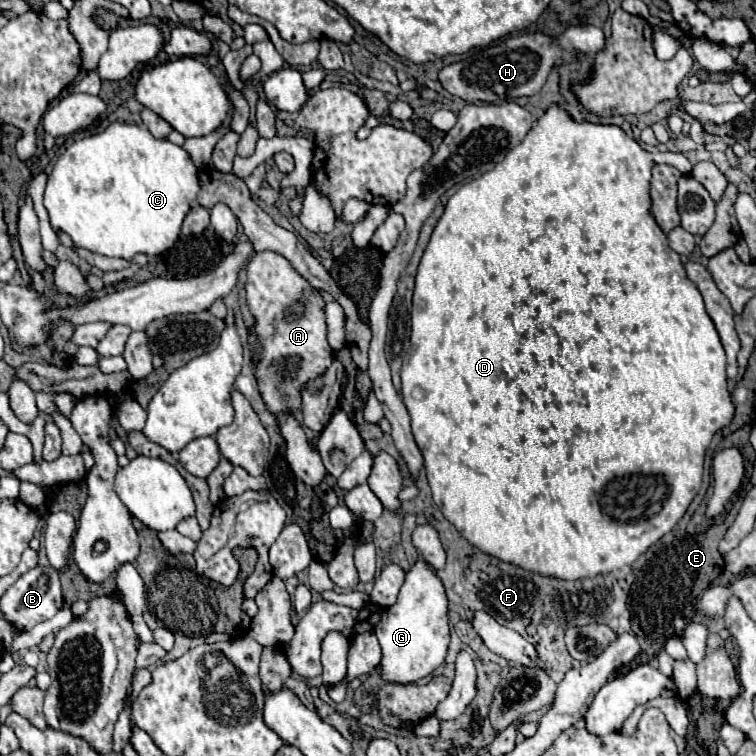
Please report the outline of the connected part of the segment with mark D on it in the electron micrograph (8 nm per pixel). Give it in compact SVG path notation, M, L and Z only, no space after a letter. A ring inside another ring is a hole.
M550 106L546 114L536 122L536 126L526 134L526 138L512 148L506 158L492 168L490 172L482 174L480 178L464 184L448 202L444 208L442 218L438 220L432 238L422 254L422 260L418 264L416 272L416 286L414 286L414 300L412 300L412 338L408 354L404 356L402 364L402 398L412 418L412 434L414 440L424 456L424 468L426 478L432 488L432 498L442 510L442 514L456 526L456 530L470 540L478 550L510 564L518 564L520 568L526 568L528 572L540 574L540 576L554 576L560 580L580 580L580 578L594 578L598 574L606 574L612 570L620 570L634 560L638 560L652 544L656 544L664 534L668 534L684 516L686 508L698 494L702 486L702 464L706 456L706 448L712 442L712 436L730 424L734 416L732 398L726 386L726 354L720 342L720 336L714 328L714 322L704 310L702 296L698 288L686 278L684 266L680 256L668 246L666 234L656 224L652 212L650 212L650 170L652 166L660 162L660 154L652 154L640 148L640 144L632 138L628 138L618 126L604 126L604 124L590 124L590 122L574 122L566 112L562 112L558 106ZM626 476L660 476L654 478L654 486L606 486L610 482L616 482Z

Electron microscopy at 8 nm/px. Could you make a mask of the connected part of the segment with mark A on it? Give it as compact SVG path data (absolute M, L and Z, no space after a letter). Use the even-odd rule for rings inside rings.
M256 252L248 264L246 300L256 320L256 334L264 352L256 364L256 380L260 394L274 416L292 412L300 414L302 386L322 374L334 360L326 340L324 300L322 296L292 268L292 264L274 252Z

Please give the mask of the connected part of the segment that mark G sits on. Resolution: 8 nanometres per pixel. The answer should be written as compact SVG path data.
M418 560L410 572L406 572L406 582L400 588L394 606L384 608L380 622L374 626L382 648L382 660L378 664L380 676L392 684L414 684L430 676L440 664L444 664L450 630L448 630L448 598L436 572L422 560Z

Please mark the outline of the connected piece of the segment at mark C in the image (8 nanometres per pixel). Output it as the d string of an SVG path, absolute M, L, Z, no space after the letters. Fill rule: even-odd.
M112 122L102 134L94 134L94 136L88 136L88 138L82 138L82 140L76 140L60 158L58 162L54 164L54 170L48 178L48 186L46 186L46 194L44 194L44 206L50 214L50 222L52 222L52 228L54 230L64 230L66 234L70 234L70 238L90 250L90 252L96 252L96 254L102 254L102 256L134 256L138 252L164 252L168 250L176 238L178 238L178 232L180 232L180 226L182 226L182 220L186 216L186 212L192 208L194 200L196 200L196 194L200 190L200 182L198 182L198 170L196 166L192 164L190 160L190 154L168 142L168 140L158 140L154 138L148 128L144 126L136 126L136 124L120 124L120 122Z

